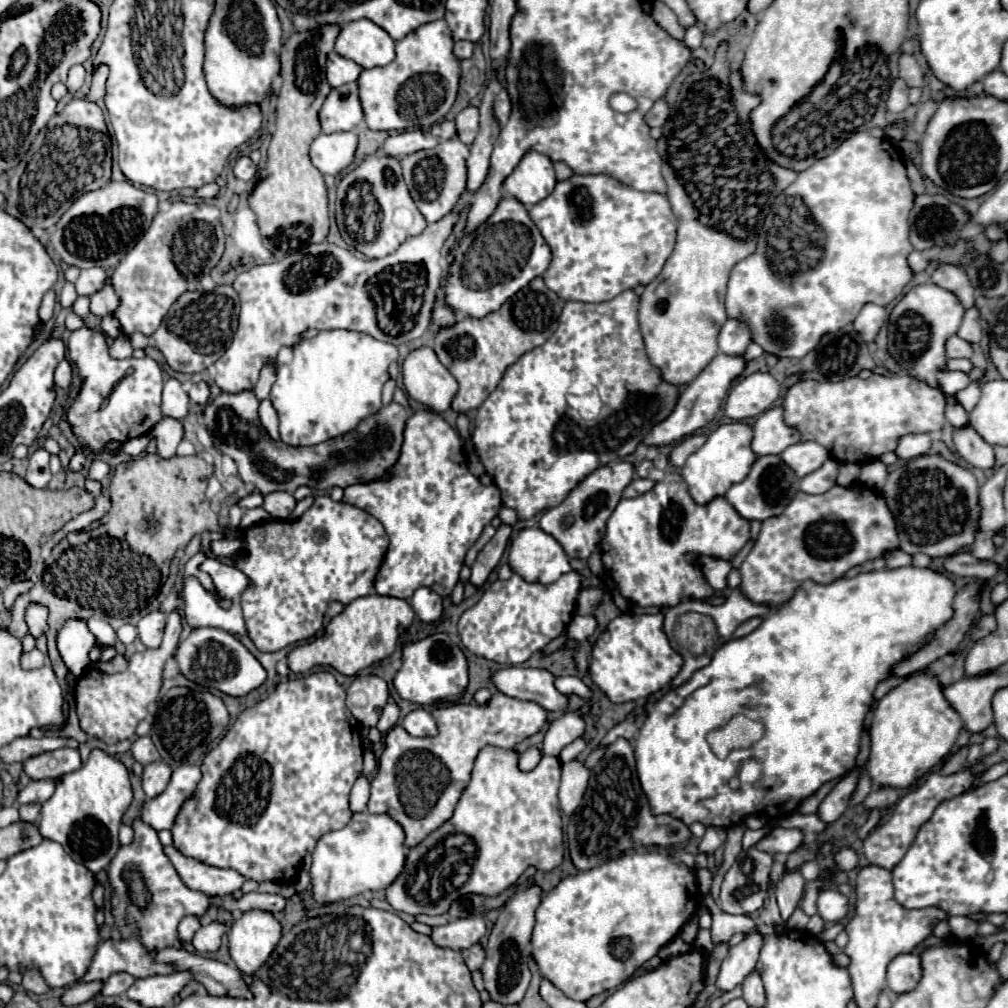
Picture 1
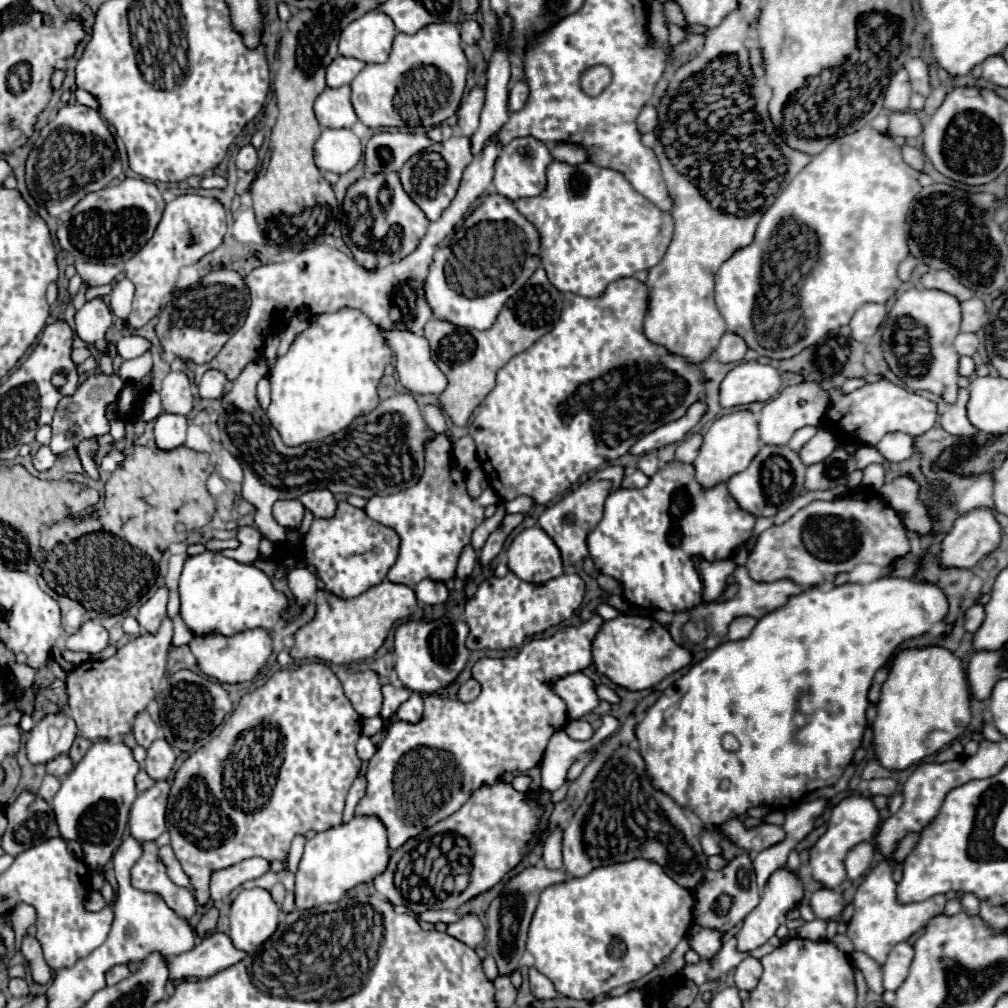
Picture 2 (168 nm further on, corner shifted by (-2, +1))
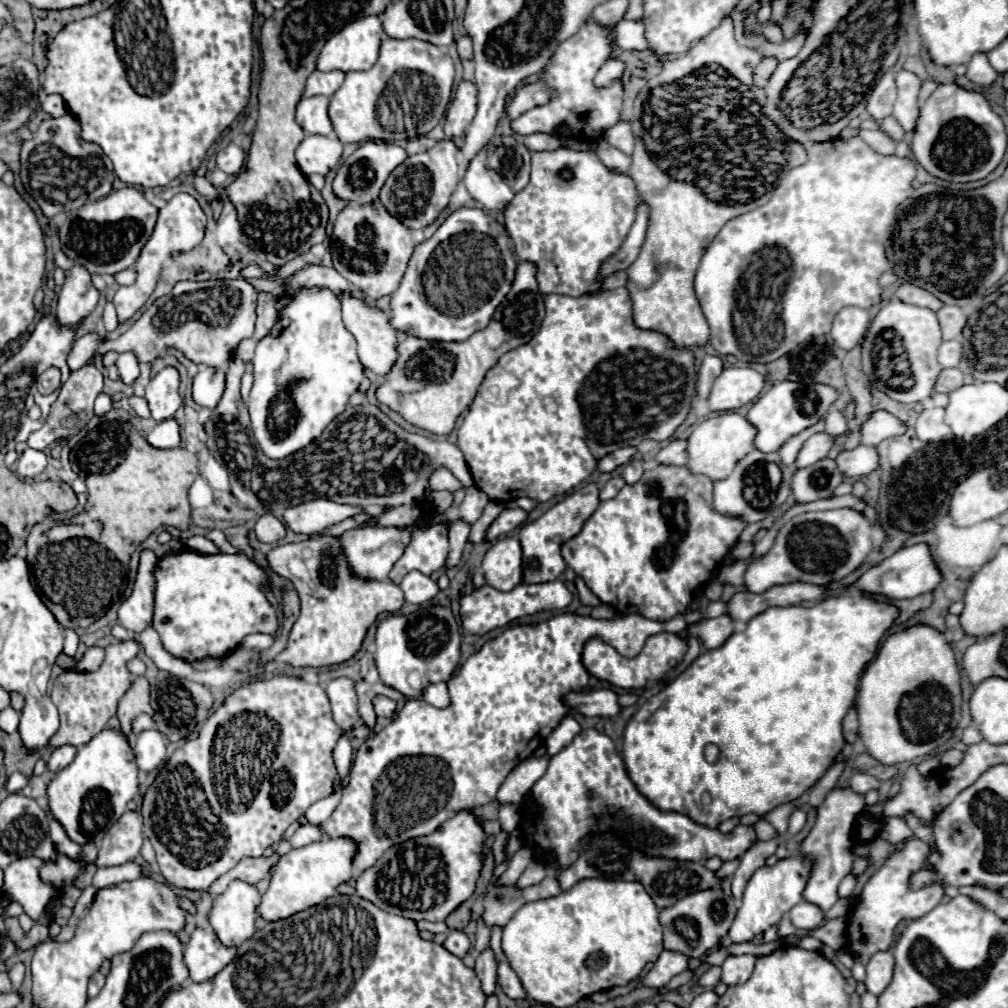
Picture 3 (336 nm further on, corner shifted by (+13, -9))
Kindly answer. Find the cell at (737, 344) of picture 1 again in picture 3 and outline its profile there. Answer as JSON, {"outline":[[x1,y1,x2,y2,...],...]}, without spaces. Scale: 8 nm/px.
{"outline":[[706,356,704,358,704,362,700,366,700,372,698,372,698,384,696,384,696,390,698,390,700,398,708,398,710,388,714,384,714,380,722,374,722,370,724,370,722,358,718,358,718,356]]}

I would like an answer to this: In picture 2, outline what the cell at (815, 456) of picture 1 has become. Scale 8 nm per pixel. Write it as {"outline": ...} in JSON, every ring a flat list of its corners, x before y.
{"outline":[[819,428,817,434,799,450,799,456,803,460,803,464,815,464,815,462,821,462,825,460,835,448,837,448,837,436,827,430,827,428]]}

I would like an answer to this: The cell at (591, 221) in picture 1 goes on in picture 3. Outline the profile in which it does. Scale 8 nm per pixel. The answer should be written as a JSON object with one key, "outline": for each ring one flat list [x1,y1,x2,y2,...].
{"outline":[[562,146,554,152,532,154,530,182,504,208,504,220,520,262,536,264,536,280,540,292,578,298,600,290,604,282,604,278,600,276,602,262,620,250,628,230,634,224,638,202,640,196,632,178,610,172,596,158,596,152,574,152]]}

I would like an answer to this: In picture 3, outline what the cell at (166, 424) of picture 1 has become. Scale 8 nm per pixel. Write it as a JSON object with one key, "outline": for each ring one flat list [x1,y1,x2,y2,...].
{"outline":[[176,420,156,424,156,428,146,436,146,442,154,448,176,448,176,446,180,446,180,428,178,428]]}

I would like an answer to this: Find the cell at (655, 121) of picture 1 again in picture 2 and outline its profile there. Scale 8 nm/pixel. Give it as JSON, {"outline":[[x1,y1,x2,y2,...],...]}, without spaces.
{"outline":[[647,104,641,110,641,114,637,118,637,126,639,126,639,132,641,134,647,134,647,132,653,132,655,130,655,126,657,126,657,110,651,104]]}

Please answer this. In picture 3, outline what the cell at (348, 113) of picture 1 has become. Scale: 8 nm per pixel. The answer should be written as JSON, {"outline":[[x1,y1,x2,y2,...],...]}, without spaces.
{"outline":[[312,96,302,98,296,108,296,122,308,132,308,134,322,134,332,136,334,126,328,116,328,98,324,96]]}

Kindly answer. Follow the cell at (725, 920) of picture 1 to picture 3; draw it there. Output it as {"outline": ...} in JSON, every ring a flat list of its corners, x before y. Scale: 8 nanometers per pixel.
{"outline":[[664,950,660,954,660,958,654,962,652,970,646,974,646,978,642,980,644,986,652,986,652,988,662,988,666,986,676,974,684,972,690,964,690,958,682,952,674,952,674,950]]}

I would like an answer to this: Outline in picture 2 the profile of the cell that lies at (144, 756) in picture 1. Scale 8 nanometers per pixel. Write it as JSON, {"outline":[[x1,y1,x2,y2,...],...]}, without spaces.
{"outline":[[143,710,139,712,139,716,135,716,135,724,133,724,133,734,137,738,137,744,141,744,143,748,149,748,151,742,157,738,157,726,151,720,149,712]]}

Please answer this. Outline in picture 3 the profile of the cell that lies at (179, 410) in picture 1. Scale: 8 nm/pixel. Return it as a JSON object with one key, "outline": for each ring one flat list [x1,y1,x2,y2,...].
{"outline":[[174,368,162,370,146,386,148,408,150,408,150,414,156,422,170,420,174,416,174,412,182,406,178,386,180,386,180,378]]}

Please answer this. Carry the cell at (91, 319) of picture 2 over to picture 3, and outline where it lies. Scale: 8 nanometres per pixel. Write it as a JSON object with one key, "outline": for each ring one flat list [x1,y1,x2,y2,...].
{"outline":[[74,266,66,274,66,282,58,296,58,306,56,306,58,322,68,328,80,326,84,318,88,318,96,308,98,298,100,292,92,286,88,270,84,270,82,266]]}

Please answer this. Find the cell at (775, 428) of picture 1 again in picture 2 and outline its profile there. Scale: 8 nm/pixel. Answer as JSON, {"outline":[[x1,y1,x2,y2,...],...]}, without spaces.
{"outline":[[811,380,783,388,779,392,779,396,771,398,761,410,761,416,759,416,759,436,761,436,761,440,765,444,785,446,791,440,795,430,799,430,803,426,821,426,823,420,825,420,825,414,827,414,827,400,829,400,827,390,821,384,811,382]]}

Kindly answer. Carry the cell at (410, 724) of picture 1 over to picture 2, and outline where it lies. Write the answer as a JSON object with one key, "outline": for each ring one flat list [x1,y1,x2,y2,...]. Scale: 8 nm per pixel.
{"outline":[[411,692,409,698,397,708,399,720,405,720,405,722,419,722,421,714,423,714,423,700,417,692]]}

